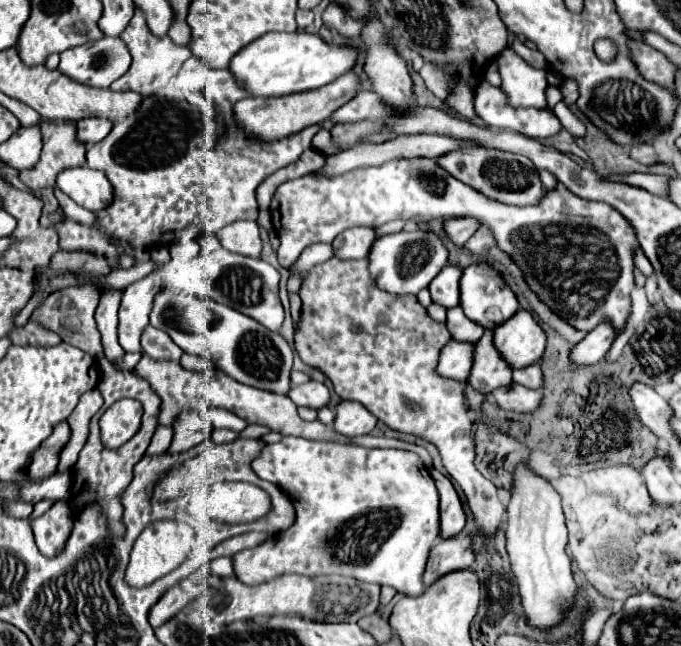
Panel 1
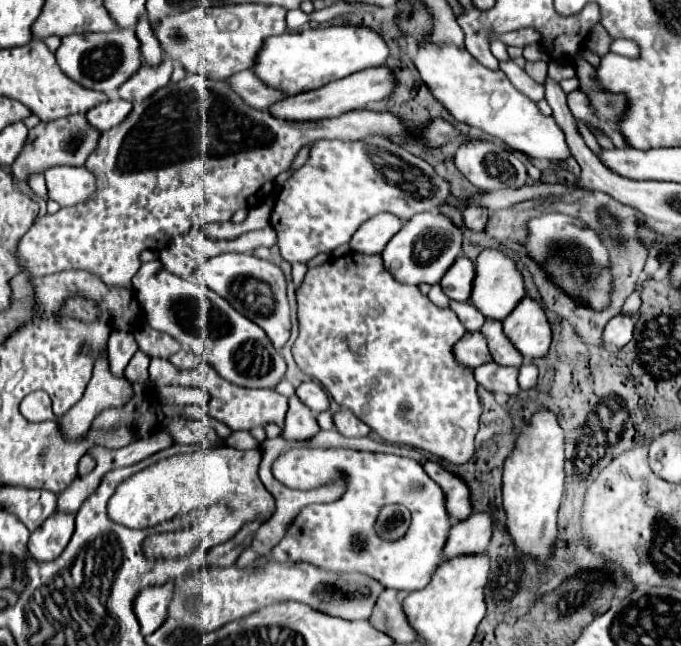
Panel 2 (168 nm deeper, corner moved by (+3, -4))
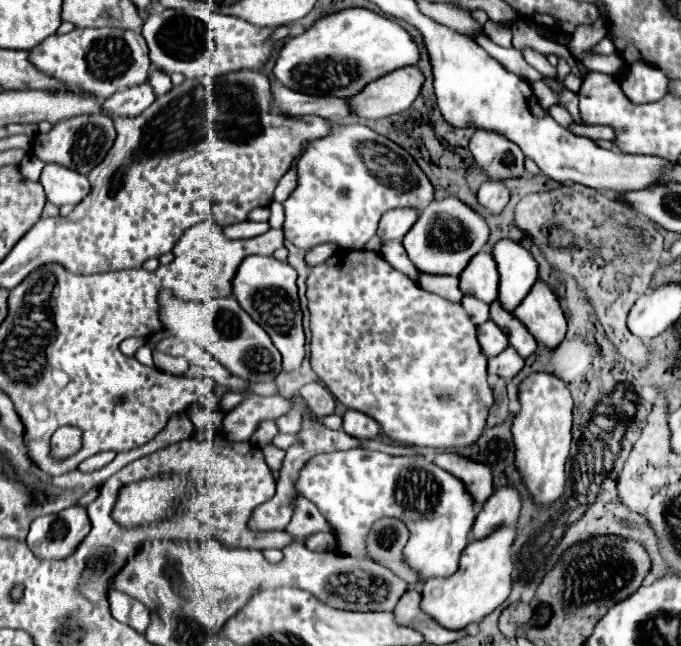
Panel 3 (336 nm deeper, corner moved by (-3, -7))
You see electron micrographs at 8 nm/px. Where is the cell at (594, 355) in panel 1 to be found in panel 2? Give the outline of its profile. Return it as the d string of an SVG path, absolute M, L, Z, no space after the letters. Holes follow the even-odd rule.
M624 314L614 316L602 332L602 344L604 346L618 346L618 348L626 346L632 340L636 318L638 316L624 316Z

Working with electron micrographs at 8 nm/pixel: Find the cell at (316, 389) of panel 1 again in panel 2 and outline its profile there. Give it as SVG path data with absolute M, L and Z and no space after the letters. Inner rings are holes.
M304 382L296 388L296 396L302 400L302 404L306 404L312 412L320 414L324 410L328 410L328 394L324 392L324 388L318 382Z

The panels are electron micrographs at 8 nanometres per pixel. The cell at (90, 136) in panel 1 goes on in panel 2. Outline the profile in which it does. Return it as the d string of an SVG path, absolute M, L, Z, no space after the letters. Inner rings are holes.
M114 98L114 100L104 102L104 104L96 106L96 108L92 108L90 112L86 112L86 120L98 132L106 132L106 130L114 128L116 124L120 124L128 116L130 110L132 110L130 102Z

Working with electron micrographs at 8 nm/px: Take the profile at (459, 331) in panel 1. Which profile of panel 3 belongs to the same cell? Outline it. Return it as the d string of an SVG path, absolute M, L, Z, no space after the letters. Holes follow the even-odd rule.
M464 295L462 297L462 305L464 305L464 309L470 315L470 319L472 319L474 325L480 325L480 323L488 321L488 317L490 317L488 315L488 311L490 311L488 303L484 303L480 299L474 299L472 295Z

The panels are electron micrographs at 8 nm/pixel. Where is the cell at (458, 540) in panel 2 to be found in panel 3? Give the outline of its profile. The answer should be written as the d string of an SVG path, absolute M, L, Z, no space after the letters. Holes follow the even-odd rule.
M512 485L498 487L478 511L472 535L478 535L478 539L482 539L500 525L516 523L520 515L520 507L522 507L522 497L516 487Z

